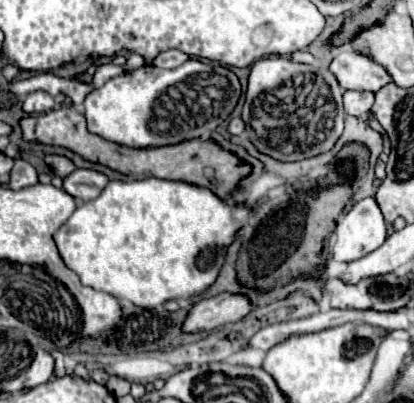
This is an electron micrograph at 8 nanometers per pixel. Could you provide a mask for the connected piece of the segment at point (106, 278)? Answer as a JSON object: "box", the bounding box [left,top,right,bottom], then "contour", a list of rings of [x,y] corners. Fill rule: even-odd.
{"box":[54,177,254,309],"contour":[[[156,177],[115,180],[106,185],[98,199],[78,205],[70,219],[56,231],[54,241],[62,261],[78,275],[82,285],[152,309],[168,299],[192,297],[210,287],[224,263],[228,245],[234,241],[234,233],[252,221],[254,213],[248,205],[228,205],[204,187]]]}

